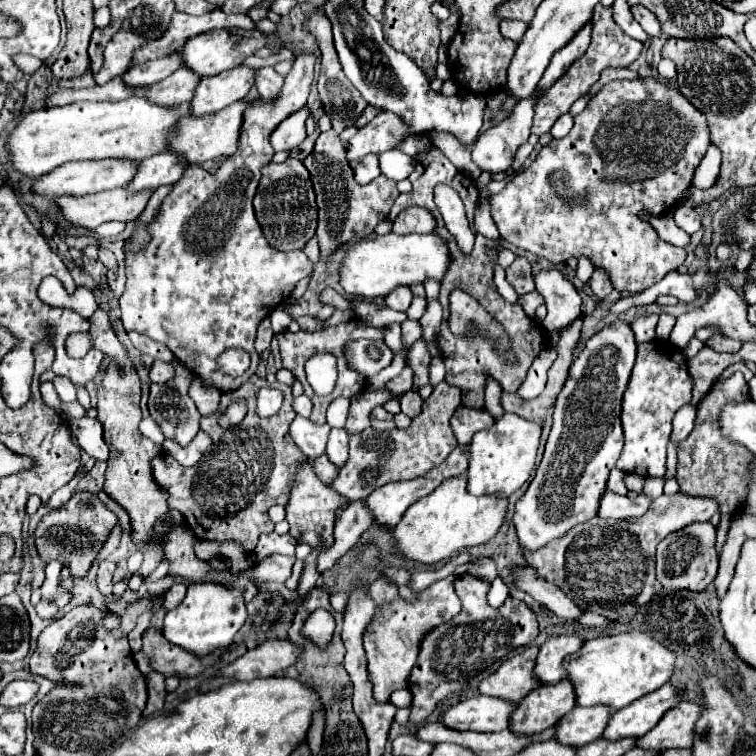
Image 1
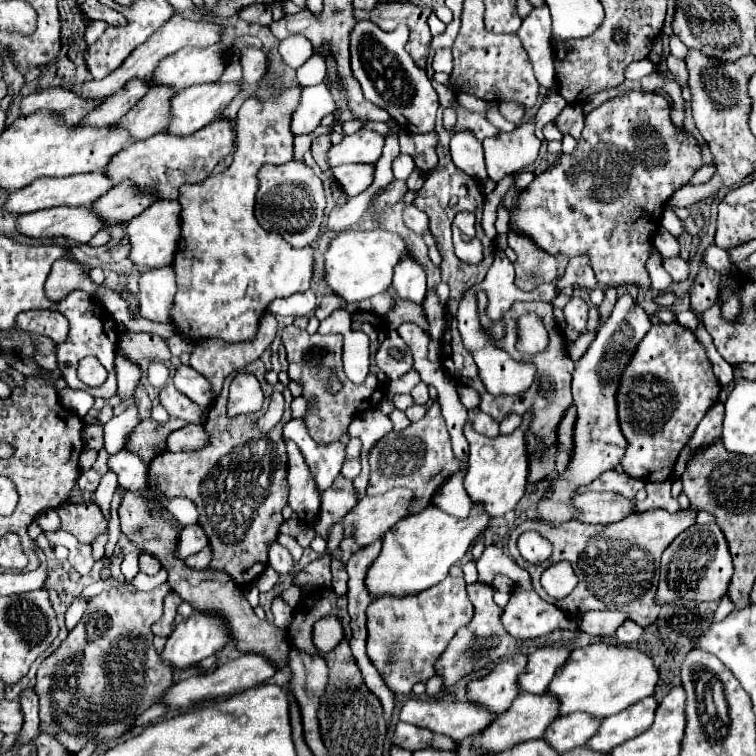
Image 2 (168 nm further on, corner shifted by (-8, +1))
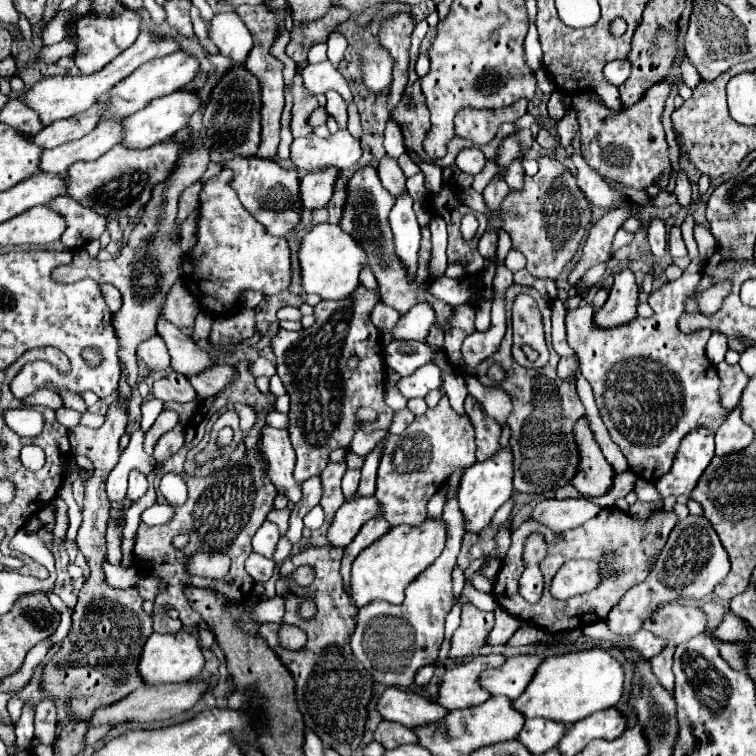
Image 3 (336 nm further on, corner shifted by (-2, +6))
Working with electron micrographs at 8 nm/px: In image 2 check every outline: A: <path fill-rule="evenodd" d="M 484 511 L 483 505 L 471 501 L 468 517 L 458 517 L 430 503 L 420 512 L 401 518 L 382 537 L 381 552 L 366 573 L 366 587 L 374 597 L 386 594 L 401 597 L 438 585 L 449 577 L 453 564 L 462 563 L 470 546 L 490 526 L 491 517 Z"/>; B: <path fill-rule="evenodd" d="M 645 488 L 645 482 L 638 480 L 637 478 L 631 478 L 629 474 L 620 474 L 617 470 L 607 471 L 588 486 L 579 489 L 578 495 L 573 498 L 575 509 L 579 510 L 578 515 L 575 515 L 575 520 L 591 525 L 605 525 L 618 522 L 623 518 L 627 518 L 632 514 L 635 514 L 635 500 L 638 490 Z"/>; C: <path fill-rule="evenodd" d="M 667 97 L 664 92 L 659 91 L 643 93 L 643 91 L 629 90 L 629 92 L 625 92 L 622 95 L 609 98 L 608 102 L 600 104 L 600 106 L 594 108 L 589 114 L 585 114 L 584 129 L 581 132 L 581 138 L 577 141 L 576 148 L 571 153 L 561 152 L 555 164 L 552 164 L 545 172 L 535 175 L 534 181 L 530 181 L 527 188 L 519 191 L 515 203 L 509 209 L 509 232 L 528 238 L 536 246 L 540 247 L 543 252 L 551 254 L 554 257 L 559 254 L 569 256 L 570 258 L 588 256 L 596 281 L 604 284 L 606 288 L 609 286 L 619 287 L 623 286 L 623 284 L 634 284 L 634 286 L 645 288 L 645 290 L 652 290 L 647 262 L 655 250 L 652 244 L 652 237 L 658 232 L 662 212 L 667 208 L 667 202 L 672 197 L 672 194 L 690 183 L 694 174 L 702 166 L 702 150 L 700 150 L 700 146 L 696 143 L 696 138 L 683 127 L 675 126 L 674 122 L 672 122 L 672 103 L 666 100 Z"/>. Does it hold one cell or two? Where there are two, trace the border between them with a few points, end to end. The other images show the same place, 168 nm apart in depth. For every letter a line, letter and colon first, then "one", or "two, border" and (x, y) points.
A: one
B: two, border (579, 493), (586, 490), (610, 490), (633, 499)
C: one

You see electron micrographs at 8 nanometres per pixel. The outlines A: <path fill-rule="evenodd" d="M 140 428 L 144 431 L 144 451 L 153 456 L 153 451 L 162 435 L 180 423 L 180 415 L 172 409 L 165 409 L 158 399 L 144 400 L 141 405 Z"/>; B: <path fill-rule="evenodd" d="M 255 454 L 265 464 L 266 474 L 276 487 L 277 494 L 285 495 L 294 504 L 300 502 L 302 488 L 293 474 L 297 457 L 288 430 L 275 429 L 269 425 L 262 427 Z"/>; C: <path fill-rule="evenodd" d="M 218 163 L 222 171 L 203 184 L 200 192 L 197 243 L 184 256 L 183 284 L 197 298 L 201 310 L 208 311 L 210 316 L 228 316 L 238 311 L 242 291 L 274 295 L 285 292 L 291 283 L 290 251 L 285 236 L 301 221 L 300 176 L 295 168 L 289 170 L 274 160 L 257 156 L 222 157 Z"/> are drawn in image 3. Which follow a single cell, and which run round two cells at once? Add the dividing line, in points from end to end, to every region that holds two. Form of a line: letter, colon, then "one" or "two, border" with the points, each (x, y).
A: two, border (163, 407), (155, 420), (146, 433)
B: one
C: two, border (222, 169), (227, 168), (231, 172), (228, 183), (241, 204), (267, 232), (284, 237)

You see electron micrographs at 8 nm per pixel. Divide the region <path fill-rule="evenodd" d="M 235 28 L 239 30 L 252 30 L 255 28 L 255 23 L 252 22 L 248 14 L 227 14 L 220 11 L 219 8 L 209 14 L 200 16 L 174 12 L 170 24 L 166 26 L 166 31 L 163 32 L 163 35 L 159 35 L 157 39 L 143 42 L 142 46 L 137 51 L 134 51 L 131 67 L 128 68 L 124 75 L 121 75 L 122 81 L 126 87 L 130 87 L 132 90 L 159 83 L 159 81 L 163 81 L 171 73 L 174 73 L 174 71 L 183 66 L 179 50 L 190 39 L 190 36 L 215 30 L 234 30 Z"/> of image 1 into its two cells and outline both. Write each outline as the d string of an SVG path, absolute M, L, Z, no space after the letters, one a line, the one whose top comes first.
M215 9L209 14L193 16L174 12L163 35L150 39L134 51L131 66L176 54L190 36L215 30L252 30L255 23L248 14L227 14Z
M177 52L167 57L144 62L138 66L131 66L124 75L121 75L121 78L126 87L137 90L163 81L182 66L182 56Z

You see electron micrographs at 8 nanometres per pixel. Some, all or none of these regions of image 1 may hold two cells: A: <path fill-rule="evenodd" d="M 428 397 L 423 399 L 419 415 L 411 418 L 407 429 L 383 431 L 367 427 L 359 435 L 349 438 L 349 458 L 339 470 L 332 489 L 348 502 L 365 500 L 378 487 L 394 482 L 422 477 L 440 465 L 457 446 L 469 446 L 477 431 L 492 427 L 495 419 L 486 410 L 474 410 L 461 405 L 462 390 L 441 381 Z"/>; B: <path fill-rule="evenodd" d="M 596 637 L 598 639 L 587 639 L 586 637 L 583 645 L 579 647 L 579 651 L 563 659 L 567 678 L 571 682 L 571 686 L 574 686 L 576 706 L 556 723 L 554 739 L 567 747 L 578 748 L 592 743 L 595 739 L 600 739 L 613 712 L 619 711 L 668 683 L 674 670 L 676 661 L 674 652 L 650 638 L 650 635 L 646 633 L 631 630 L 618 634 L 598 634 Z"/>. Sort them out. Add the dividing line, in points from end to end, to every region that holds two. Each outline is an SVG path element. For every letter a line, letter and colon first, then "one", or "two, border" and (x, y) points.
A: two, border (460, 404), (450, 418), (451, 429), (458, 445)
B: two, border (576, 706), (605, 705), (612, 712)

